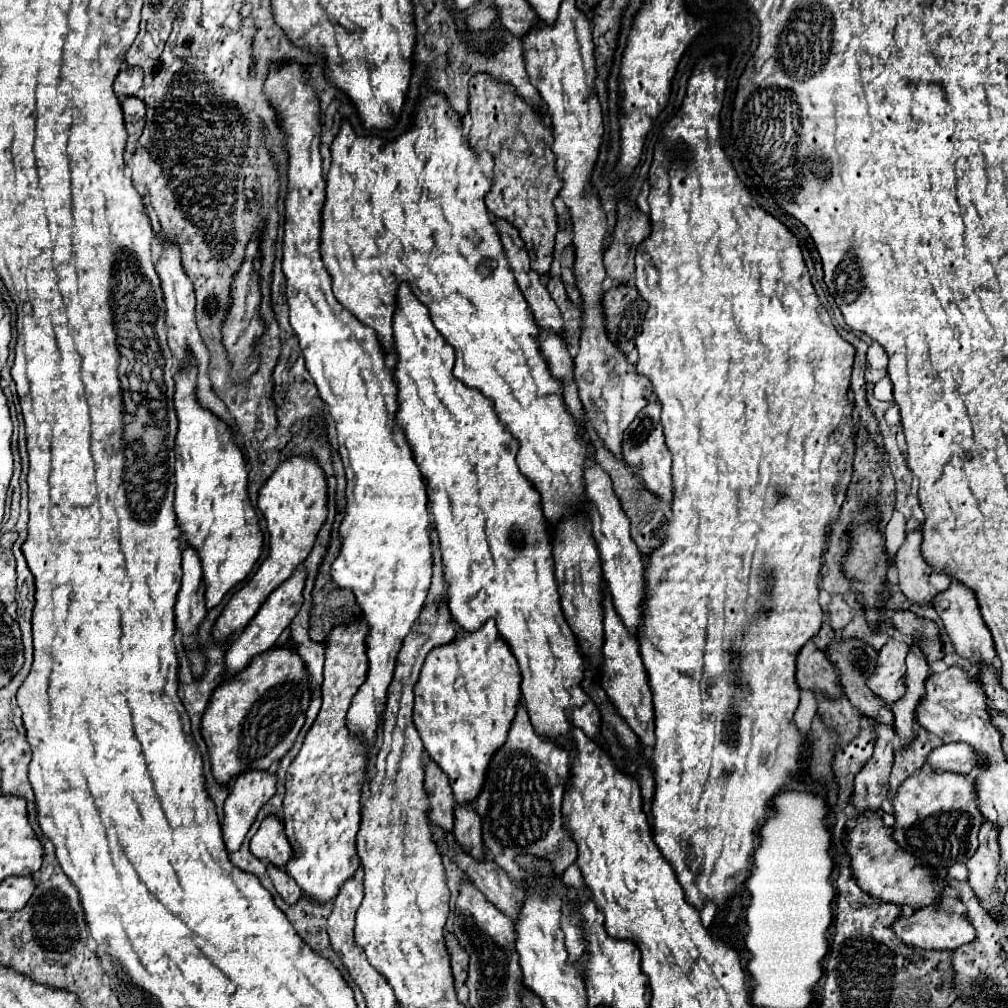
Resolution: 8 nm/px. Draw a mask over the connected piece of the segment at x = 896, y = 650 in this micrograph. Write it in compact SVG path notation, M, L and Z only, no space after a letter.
M890 638L886 646L878 652L878 662L874 674L868 678L868 688L886 704L894 704L896 698L904 694L904 676L906 676L906 654L908 644Z

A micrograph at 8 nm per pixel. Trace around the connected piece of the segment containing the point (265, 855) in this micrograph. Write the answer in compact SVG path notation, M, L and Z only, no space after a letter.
M268 816L260 824L256 836L252 836L250 850L256 858L272 866L284 868L288 858L292 858L292 846L284 834L284 824L278 818Z

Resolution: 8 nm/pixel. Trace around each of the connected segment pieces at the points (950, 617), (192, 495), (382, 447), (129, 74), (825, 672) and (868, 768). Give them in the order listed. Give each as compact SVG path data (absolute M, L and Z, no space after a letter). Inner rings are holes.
M952 580L948 590L940 592L934 600L932 600L932 606L934 610L938 612L938 616L944 620L944 628L948 632L948 636L954 640L954 648L960 656L968 658L970 662L982 666L982 664L992 664L994 656L996 656L996 650L994 650L994 640L990 636L990 630L988 626L984 624L982 620L982 614L980 614L980 608L978 608L978 602L976 602L976 596L970 588L962 586L960 582Z
M188 364L188 368L176 372L176 414L178 414L178 436L176 436L176 500L174 510L178 516L180 532L190 548L196 550L200 556L202 566L202 580L204 580L204 596L206 596L206 608L212 610L222 602L228 590L232 590L238 582L242 582L258 562L264 546L264 536L258 526L256 512L252 504L248 502L248 470L246 460L234 442L228 426L220 422L212 412L202 410L194 396L196 388L196 366Z
M286 64L282 68L270 68L270 74L264 82L264 92L268 94L268 98L272 100L274 108L278 110L280 114L280 126L282 126L282 132L286 134L286 146L288 146L288 154L290 154L290 168L288 168L288 196L286 196L286 226L284 226L284 258L282 258L282 270L286 274L286 298L288 298L288 306L290 306L290 326L294 328L298 340L300 340L300 348L302 348L302 354L304 354L304 362L306 362L306 370L310 372L316 388L318 388L318 394L320 398L326 402L326 408L328 408L328 414L332 416L334 420L334 426L336 426L336 432L338 432L338 452L342 456L342 464L344 464L344 472L346 472L346 480L348 480L348 486L346 486L346 518L344 522L340 524L340 536L342 536L342 550L338 554L338 558L334 560L332 564L332 580L340 586L340 588L348 588L356 594L356 600L364 612L364 618L366 622L370 624L370 634L368 634L368 658L370 658L370 670L368 670L368 678L366 682L362 684L362 688L358 690L358 694L354 696L352 700L352 706L348 710L348 730L360 738L364 738L362 742L368 742L368 748L374 746L376 742L376 730L378 730L378 720L380 720L380 712L378 712L378 706L386 702L386 694L388 694L388 686L392 682L392 676L394 676L394 668L396 668L396 656L402 648L402 642L404 642L404 636L410 632L412 624L418 620L420 612L422 612L422 606L424 606L424 600L426 600L426 594L428 594L428 588L430 588L430 576L432 576L432 552L430 552L430 530L432 530L432 522L430 522L430 512L428 512L428 496L426 496L426 488L424 488L424 482L422 482L422 474L414 462L414 456L412 456L412 450L410 450L410 444L402 432L402 428L396 424L396 410L398 410L398 388L394 384L394 378L392 378L392 370L386 366L386 358L380 350L380 344L378 344L378 338L376 334L358 322L356 316L352 316L336 298L334 298L334 292L332 292L332 278L328 274L328 270L324 268L322 264L322 258L320 258L320 206L324 204L324 188L326 188L326 182L322 180L322 156L320 156L320 110L318 110L318 98L314 94L314 88L308 84L308 78L304 74L304 66L298 66L298 64Z
M126 68L114 80L114 92L118 98L136 96L142 88L142 70L140 68Z
M806 642L796 658L796 682L802 690L824 692L828 696L840 696L836 670L822 650L814 642Z
M870 720L870 724L874 726L878 740L876 740L876 748L872 758L866 762L866 766L860 770L860 774L856 774L854 778L854 796L852 802L856 804L856 810L860 814L864 812L878 812L882 810L882 802L884 796L888 796L888 778L890 778L890 770L892 770L892 762L894 762L894 730L892 726L884 726L884 724L876 724L874 720Z

